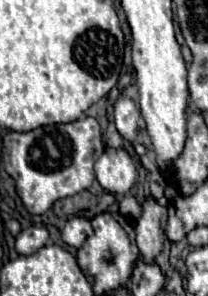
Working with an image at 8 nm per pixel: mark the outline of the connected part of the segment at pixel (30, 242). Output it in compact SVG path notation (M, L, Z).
M28 227L28 229L20 231L20 235L16 237L16 251L20 255L32 255L46 243L48 243L46 227Z

